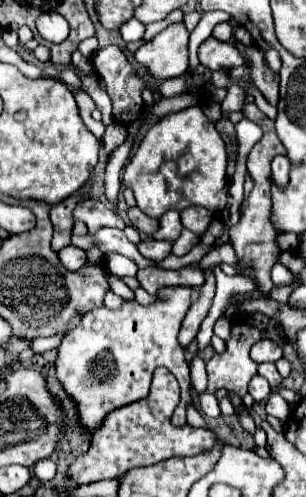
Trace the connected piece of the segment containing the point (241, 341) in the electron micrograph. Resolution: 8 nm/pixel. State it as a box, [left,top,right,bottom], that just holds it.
[208,318,262,398]

